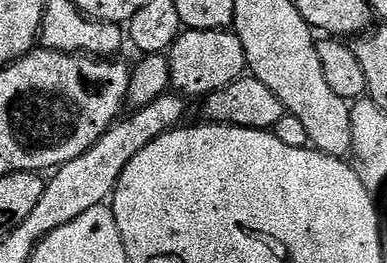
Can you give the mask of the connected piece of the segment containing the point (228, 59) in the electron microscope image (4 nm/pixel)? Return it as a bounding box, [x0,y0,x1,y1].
[167,28,247,98]

